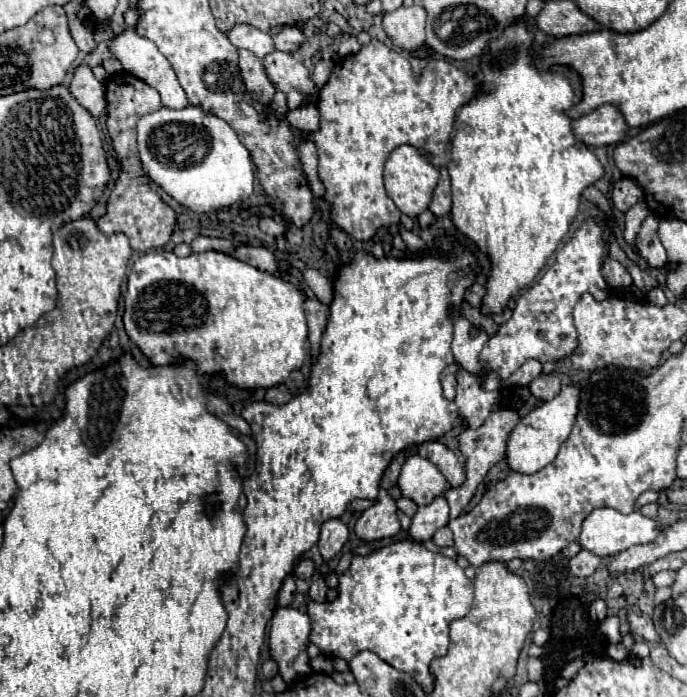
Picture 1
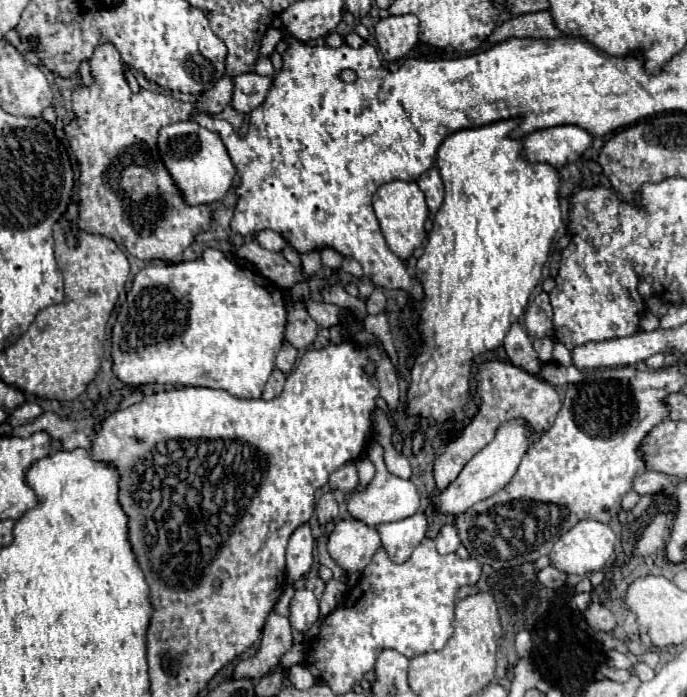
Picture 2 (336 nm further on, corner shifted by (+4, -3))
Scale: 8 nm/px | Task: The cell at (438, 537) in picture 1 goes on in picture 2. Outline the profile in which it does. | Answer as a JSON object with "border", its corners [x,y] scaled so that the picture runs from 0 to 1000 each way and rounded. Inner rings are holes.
{"border":[[[661,752],[643,755],[643,760],[640,760],[640,766],[632,772],[632,778],[635,778],[635,786],[638,786],[640,795],[658,795],[658,792],[664,792],[667,783],[672,780],[672,778],[670,778],[670,769],[667,769],[667,760],[664,760]]]}

